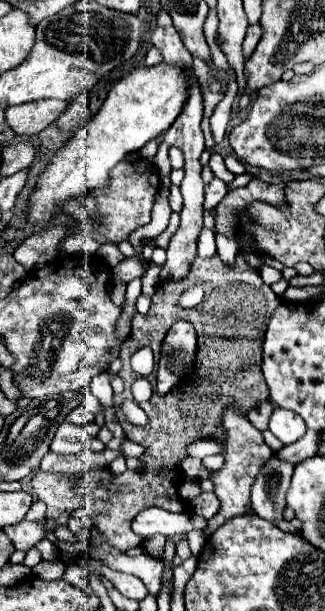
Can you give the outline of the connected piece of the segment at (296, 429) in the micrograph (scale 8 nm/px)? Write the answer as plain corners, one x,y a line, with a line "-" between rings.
276,407
274,413
272,413
272,417
270,417
270,431
272,431
284,445
290,445
290,443
298,441
298,439
306,433
306,423
304,423
304,419
300,419
300,415
296,415
294,411

